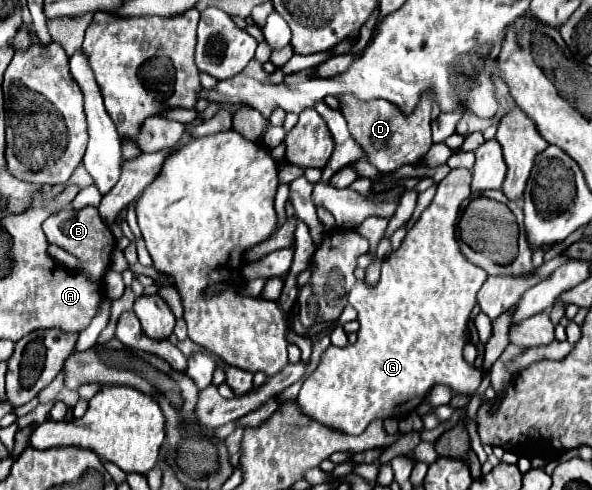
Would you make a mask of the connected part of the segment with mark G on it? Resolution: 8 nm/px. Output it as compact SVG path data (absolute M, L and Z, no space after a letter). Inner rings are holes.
M466 167L452 169L446 179L438 183L436 195L418 223L408 231L402 247L390 253L382 261L382 277L376 287L368 287L358 281L348 295L350 305L358 311L358 341L344 349L328 347L322 355L318 369L304 381L298 393L298 407L310 419L328 425L334 431L346 435L360 435L370 421L404 417L412 413L434 385L448 385L454 393L474 393L482 381L480 369L468 365L462 357L462 349L468 341L466 325L474 309L476 293L488 279L488 273L472 265L460 251L456 241L456 223L462 203L470 197L472 171Z

